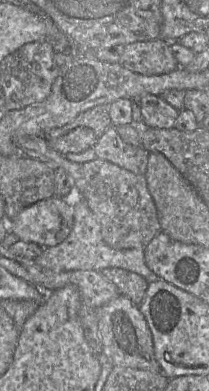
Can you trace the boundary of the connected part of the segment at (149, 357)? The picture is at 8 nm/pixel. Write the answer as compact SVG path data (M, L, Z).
M127 296L118 297L97 309L99 333L102 339L103 359L107 359L114 366L126 366L136 369L160 372L153 345L152 332L142 314L140 307Z

